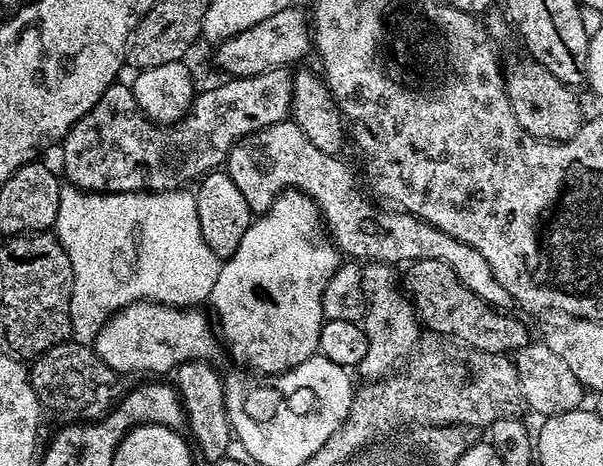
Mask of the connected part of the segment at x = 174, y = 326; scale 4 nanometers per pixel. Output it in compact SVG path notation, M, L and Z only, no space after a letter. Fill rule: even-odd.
M150 301L132 303L111 314L103 323L92 346L100 360L122 376L138 373L146 374L142 376L166 376L166 373L176 371L186 362L213 359L212 356L217 352L218 346L220 350L219 339L216 334L214 339L214 334L210 331L210 322L200 311L202 310L198 308L166 306L164 303Z

